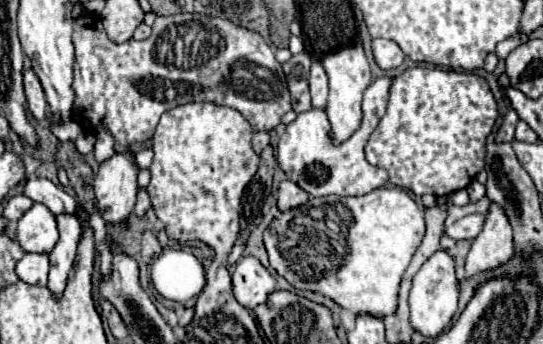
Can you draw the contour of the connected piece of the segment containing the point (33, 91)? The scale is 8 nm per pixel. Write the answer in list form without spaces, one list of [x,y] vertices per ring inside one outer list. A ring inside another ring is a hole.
[[[32,69],[24,71],[24,89],[26,89],[28,109],[30,109],[32,117],[36,121],[44,121],[46,119],[46,107],[48,107],[48,103],[46,103],[40,79],[36,77],[36,73]]]

